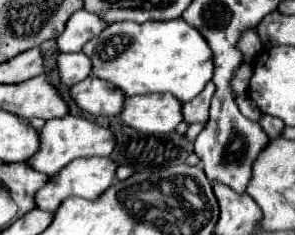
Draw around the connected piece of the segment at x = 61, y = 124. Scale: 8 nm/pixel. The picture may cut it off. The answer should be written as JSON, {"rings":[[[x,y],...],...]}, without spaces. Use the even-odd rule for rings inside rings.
{"rings":[[[64,116],[56,120],[46,120],[44,128],[40,130],[40,150],[30,158],[30,166],[38,168],[48,176],[60,172],[68,162],[76,158],[90,158],[90,156],[110,156],[116,148],[116,136],[108,128],[102,128],[96,122],[78,116]]]}

